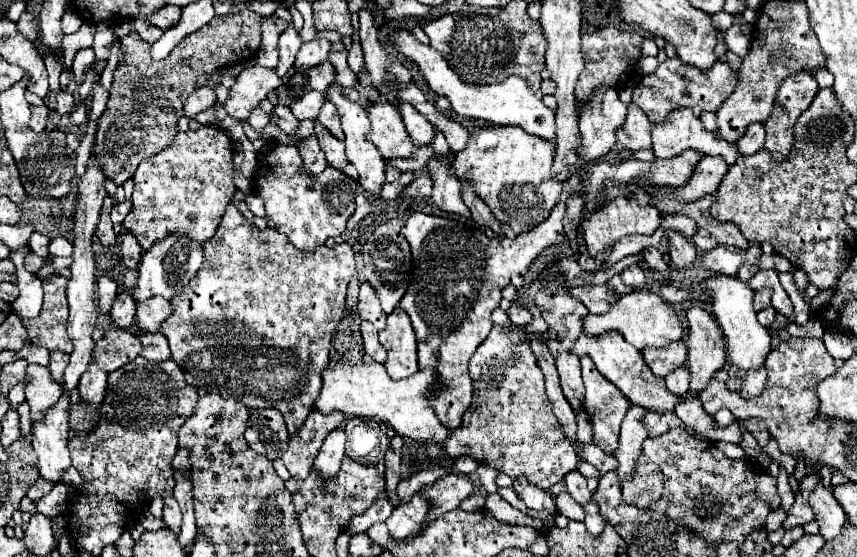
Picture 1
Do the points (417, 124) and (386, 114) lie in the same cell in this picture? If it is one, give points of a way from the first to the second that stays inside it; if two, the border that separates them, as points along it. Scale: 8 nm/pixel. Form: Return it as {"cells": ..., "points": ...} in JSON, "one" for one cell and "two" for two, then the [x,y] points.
{"cells":"two","points":[[395,103],[397,109],[399,109],[401,115],[403,116],[403,121],[406,130],[409,132],[411,139],[415,141],[415,143],[418,146]]}

